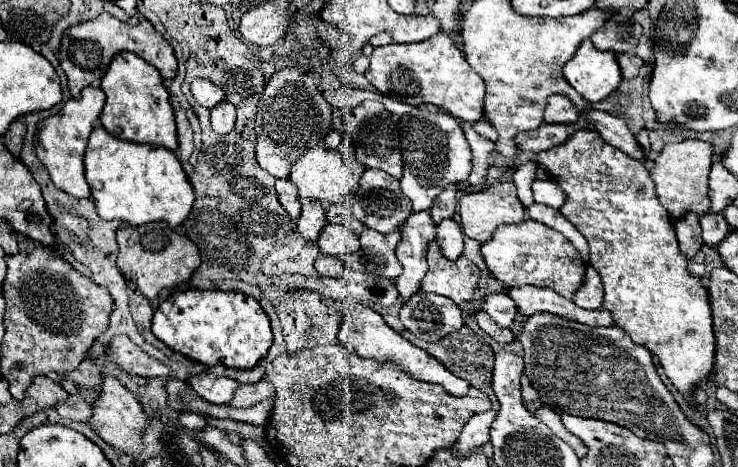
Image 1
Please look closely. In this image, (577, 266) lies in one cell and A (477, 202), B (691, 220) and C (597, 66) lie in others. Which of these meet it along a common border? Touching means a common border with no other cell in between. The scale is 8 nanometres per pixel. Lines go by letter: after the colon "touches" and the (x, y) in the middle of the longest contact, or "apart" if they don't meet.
A: touches (503, 224)
B: apart
C: apart

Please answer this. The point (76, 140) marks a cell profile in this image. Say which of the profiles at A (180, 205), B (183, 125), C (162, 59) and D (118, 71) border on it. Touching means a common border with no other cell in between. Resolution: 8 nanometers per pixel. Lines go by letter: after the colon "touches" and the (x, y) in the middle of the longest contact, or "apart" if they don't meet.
A: touches (83, 162)
B: apart
C: touches (82, 89)
D: touches (103, 104)

